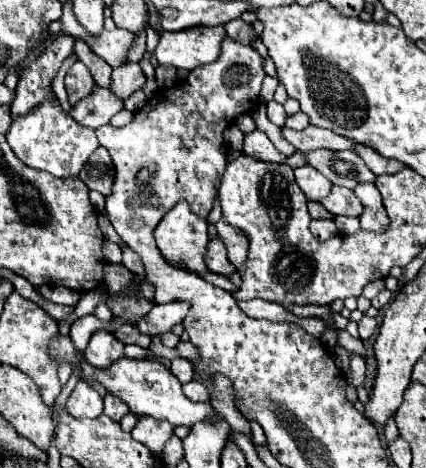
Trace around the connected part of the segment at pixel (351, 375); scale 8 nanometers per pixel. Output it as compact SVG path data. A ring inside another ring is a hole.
M350 353L350 371L348 371L348 379L350 379L350 383L358 389L358 387L364 387L364 383L366 383L366 363L364 363L364 359L360 359L360 357L356 357L354 353Z

